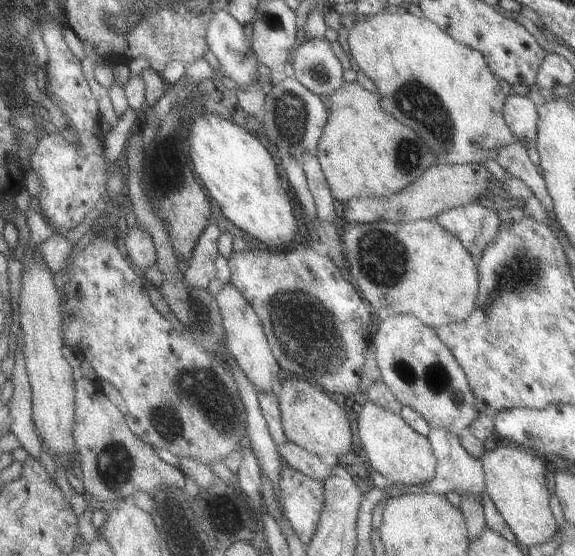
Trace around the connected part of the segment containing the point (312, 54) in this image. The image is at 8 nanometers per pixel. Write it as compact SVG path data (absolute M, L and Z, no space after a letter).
M309 39L295 47L295 79L316 95L331 95L344 83L339 59L326 39Z

